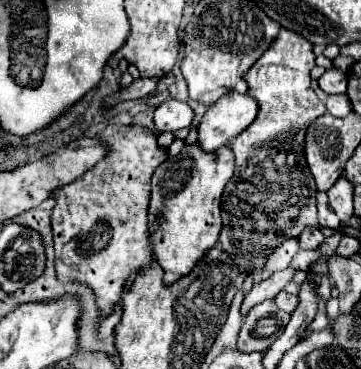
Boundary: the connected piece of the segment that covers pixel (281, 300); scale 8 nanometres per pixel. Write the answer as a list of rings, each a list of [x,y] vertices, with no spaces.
[[[283,290],[281,294],[277,294],[277,296],[275,296],[275,304],[277,304],[281,310],[285,310],[287,314],[291,314],[291,312],[295,310],[295,306],[297,306],[297,296],[287,294],[287,292]]]

